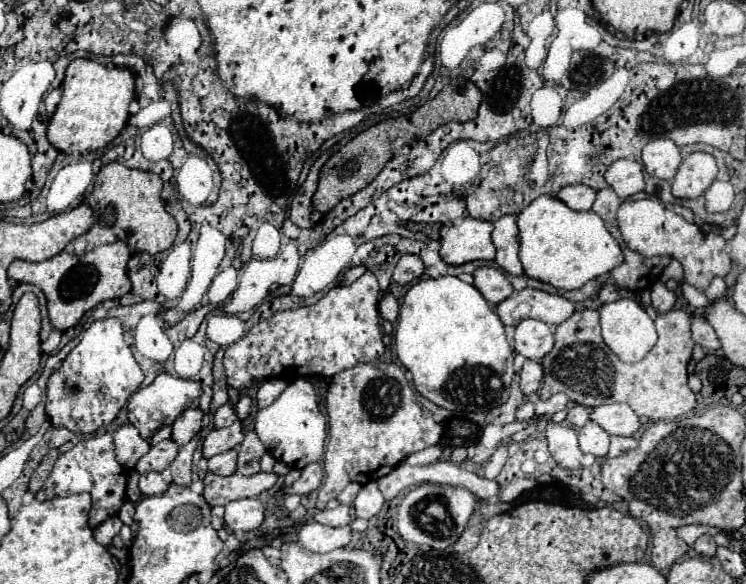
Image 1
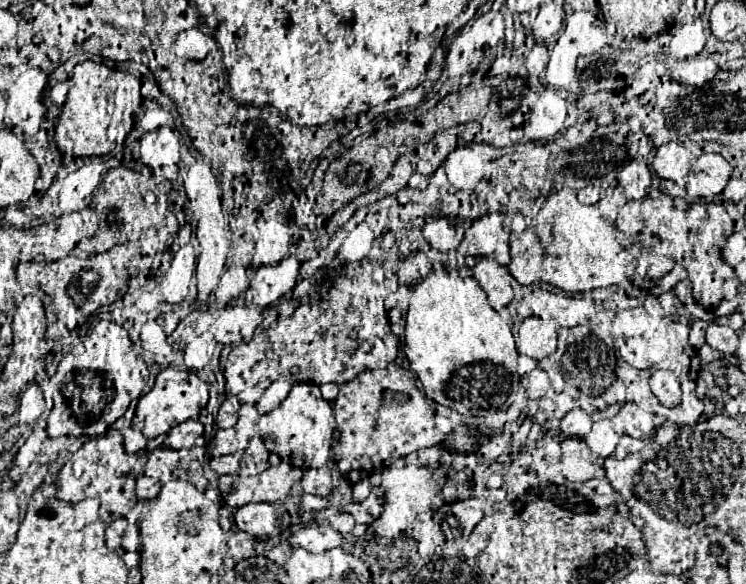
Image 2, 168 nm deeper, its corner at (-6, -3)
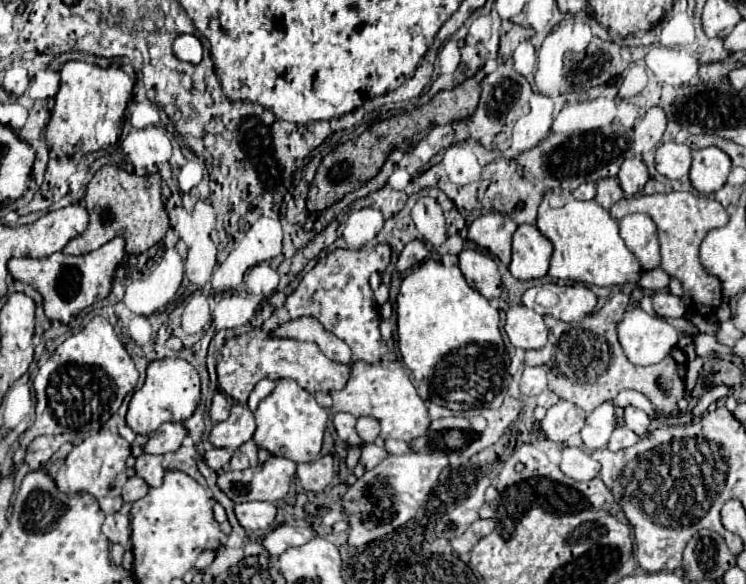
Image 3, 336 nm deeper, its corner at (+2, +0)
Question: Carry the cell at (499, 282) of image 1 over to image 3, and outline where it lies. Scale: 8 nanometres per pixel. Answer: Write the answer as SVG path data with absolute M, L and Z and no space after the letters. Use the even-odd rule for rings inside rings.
M462 250L458 258L462 274L470 288L480 292L486 300L500 296L502 292L500 272L496 262L488 254L482 254L478 250Z

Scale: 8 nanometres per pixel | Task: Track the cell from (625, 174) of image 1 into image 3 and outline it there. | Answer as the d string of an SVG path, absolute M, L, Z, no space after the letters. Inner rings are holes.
M630 158L630 160L624 160L620 172L618 172L618 180L620 180L620 186L622 190L628 194L628 196L634 196L638 192L644 190L644 184L648 182L648 168L646 164L640 160L640 158Z

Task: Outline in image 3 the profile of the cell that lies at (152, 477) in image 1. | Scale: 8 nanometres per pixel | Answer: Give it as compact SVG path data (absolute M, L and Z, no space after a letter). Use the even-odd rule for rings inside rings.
M132 476L122 488L122 498L124 498L124 502L136 502L136 500L144 498L146 492L148 492L148 484L142 478Z

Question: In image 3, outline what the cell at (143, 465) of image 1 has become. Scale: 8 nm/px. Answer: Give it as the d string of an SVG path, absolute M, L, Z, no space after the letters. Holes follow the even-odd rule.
M142 454L136 458L136 476L140 476L148 486L160 486L164 478L164 468L162 468L162 456L152 456L152 454Z

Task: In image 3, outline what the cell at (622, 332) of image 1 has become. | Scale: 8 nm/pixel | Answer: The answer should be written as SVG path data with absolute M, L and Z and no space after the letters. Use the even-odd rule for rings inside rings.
M628 308L618 324L618 340L626 358L634 364L658 364L674 346L678 346L678 332L664 318L648 316L642 308Z

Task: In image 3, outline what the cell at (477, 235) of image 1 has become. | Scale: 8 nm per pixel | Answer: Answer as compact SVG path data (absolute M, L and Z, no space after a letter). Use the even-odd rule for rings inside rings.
M488 212L478 216L468 226L468 240L476 242L482 248L488 248L496 254L506 266L510 264L510 248L512 248L512 234L516 232L518 224L500 212Z

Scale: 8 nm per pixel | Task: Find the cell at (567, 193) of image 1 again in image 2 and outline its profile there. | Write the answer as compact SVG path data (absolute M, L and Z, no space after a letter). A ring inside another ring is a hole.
M590 183L590 185L586 185L586 187L582 187L582 189L578 189L578 199L582 201L582 203L588 203L588 205L592 205L592 203L596 203L598 199L600 199L600 185L594 185L594 183Z

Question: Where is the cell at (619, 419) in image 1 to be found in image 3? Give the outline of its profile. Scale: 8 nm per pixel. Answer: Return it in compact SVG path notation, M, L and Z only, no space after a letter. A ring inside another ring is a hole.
M626 406L624 408L624 426L630 428L632 432L636 432L638 436L644 436L650 426L650 418L644 410L638 410L634 406Z

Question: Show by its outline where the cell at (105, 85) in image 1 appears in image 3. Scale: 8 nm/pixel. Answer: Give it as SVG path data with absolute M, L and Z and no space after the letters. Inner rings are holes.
M66 62L60 70L60 90L56 106L46 126L46 142L58 156L72 156L74 152L94 152L118 142L126 102L132 98L135 78L128 76L121 67L102 68L88 62Z

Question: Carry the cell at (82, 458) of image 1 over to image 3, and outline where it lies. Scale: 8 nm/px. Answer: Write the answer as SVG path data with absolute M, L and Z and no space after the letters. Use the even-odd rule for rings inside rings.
M102 428L98 434L86 438L82 444L74 446L72 452L66 456L64 466L56 476L56 484L60 490L68 494L74 492L88 492L92 494L104 514L114 514L122 508L122 486L128 480L126 476L126 458L130 456L130 444L120 436L112 434L108 428Z

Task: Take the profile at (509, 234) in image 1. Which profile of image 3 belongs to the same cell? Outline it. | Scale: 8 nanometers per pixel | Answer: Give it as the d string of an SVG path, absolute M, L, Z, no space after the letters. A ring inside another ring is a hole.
M520 224L512 242L510 272L518 280L534 280L548 274L552 242L530 224Z

